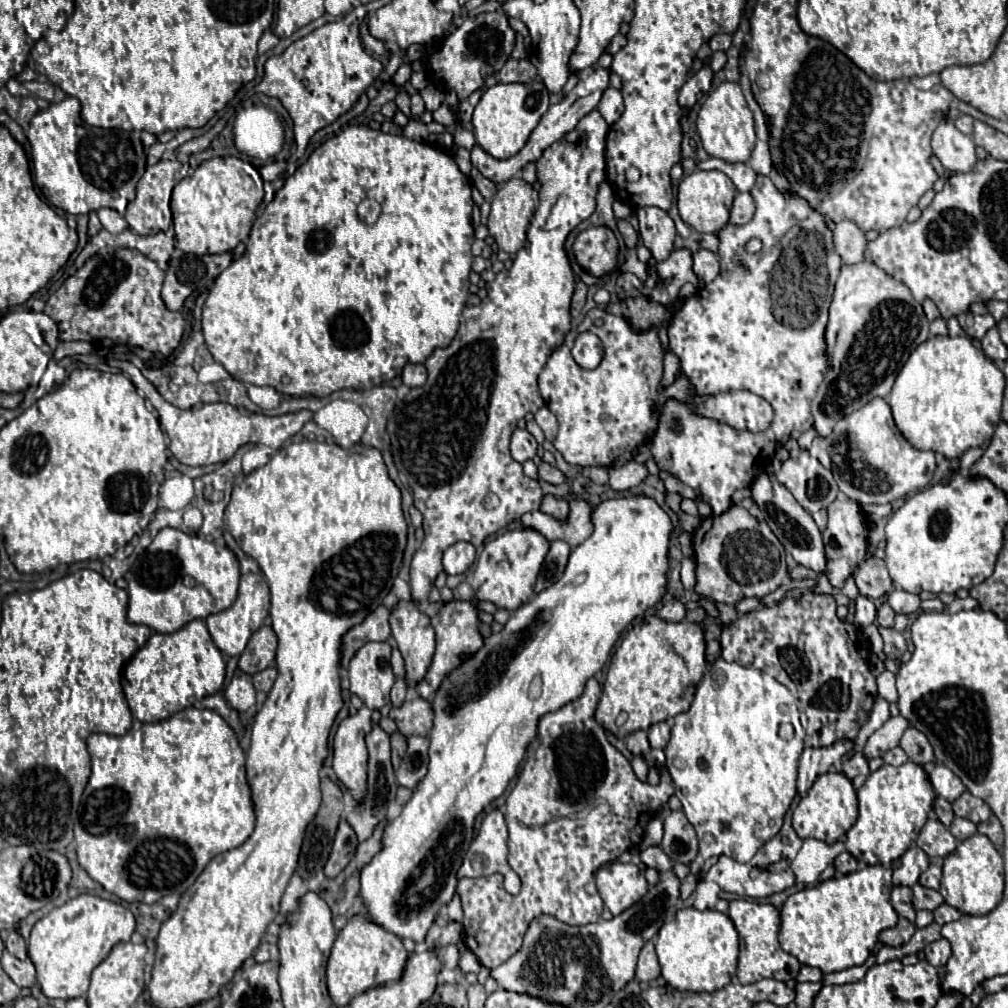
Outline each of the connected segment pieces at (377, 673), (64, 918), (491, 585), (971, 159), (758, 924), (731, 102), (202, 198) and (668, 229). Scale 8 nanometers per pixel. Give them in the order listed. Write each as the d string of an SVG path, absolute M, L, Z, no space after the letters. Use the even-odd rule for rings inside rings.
M365 643L351 659L351 693L355 693L371 711L389 703L389 691L395 683L389 657L389 643Z
M79 895L55 907L39 919L29 937L29 957L37 969L37 981L49 999L85 997L91 971L109 955L113 945L129 943L135 931L135 917L115 901L95 895Z
M515 529L491 539L477 559L471 587L479 601L491 601L501 609L513 611L527 603L533 593L537 573L549 551L549 541L535 529Z
M947 117L941 121L941 125L935 129L931 139L933 153L939 157L941 165L953 175L953 173L969 173L973 165L977 163L975 143L971 137L963 135L953 121Z
M737 899L729 903L727 915L731 917L739 933L739 969L737 969L739 981L745 985L745 983L761 981L765 977L773 977L783 983L793 983L801 969L801 963L793 955L781 951L779 947L779 941L777 941L777 933L781 925L779 911L771 903L755 903L755 901Z
M725 81L713 93L709 93L697 115L697 133L705 151L711 157L719 157L727 163L747 163L751 151L755 147L755 129L753 129L753 113L747 107L747 101L741 93L739 83Z
M213 157L203 161L193 175L175 185L171 195L177 247L193 255L233 251L251 233L257 207L264 197L263 183L258 169L237 157Z
M637 207L635 215L639 219L643 245L651 251L657 263L665 261L671 255L675 241L675 225L671 217L657 207Z

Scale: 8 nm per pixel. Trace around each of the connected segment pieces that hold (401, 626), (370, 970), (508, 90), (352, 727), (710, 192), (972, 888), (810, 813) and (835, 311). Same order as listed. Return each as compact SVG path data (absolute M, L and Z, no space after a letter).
M399 601L391 613L391 631L405 661L407 687L413 689L429 669L429 661L435 653L435 631L429 617L409 601Z
M353 915L339 931L327 963L327 987L333 1003L337 1007L345 1007L355 995L375 985L397 981L401 977L405 959L407 951L399 937L393 937L393 933L381 929L381 925L373 925L369 917Z
M531 81L529 85L523 83L497 83L489 87L475 111L473 111L473 129L477 143L483 151L493 155L495 159L509 159L517 151L523 149L531 131L537 127L541 115L549 109L549 91L541 81Z
M361 707L341 721L333 743L333 771L355 803L367 795L367 747L365 735L371 731L371 711Z
M695 171L687 177L683 177L679 183L679 189L677 189L679 215L687 225L697 229L699 233L715 233L727 223L733 197L735 197L735 187L725 173L721 173L721 171Z
M975 833L945 857L939 893L947 905L953 905L965 915L987 915L997 907L1003 897L1003 857L985 835Z
M825 773L817 777L809 793L799 801L793 811L793 829L801 839L819 839L825 843L835 843L849 831L857 819L857 795L851 781L843 773Z
M873 261L843 265L835 283L825 329L831 369L827 369L825 379L811 401L817 437L829 437L841 417L861 409L873 397L887 397L911 351L917 349L927 335L929 321L921 303L915 301L905 283L889 277L883 269L877 269Z

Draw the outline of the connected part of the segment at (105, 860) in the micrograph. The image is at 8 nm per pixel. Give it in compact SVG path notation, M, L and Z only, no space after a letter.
M187 707L181 713L175 713L173 717L159 721L159 723L145 723L139 731L129 731L121 737L105 735L105 733L93 733L87 739L87 751L91 755L91 777L83 793L83 813L79 817L79 823L75 825L75 843L77 843L77 859L79 865L95 879L101 883L109 893L117 895L123 901L137 901L137 903L157 903L161 897L173 893L179 887L189 887L193 881L201 875L205 865L219 853L225 853L229 849L235 849L241 845L249 833L253 833L255 825L255 813L253 813L253 799L249 793L249 783L247 783L247 773L245 773L245 753L237 741L235 731L231 725L217 715L215 711L209 709L195 709Z

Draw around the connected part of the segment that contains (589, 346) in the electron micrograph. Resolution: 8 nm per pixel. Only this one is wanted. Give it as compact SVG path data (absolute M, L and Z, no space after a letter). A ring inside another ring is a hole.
M579 333L573 345L573 357L585 369L597 367L603 359L603 347L599 337L593 333Z

